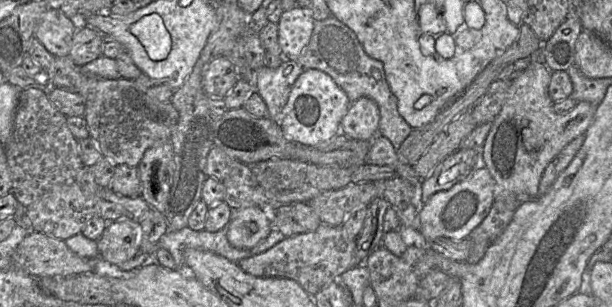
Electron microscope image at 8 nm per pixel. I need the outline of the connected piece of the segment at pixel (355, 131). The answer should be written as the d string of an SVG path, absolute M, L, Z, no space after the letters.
M361 97L350 103L347 114L341 122L341 133L348 138L373 141L379 133L380 113L377 103Z

